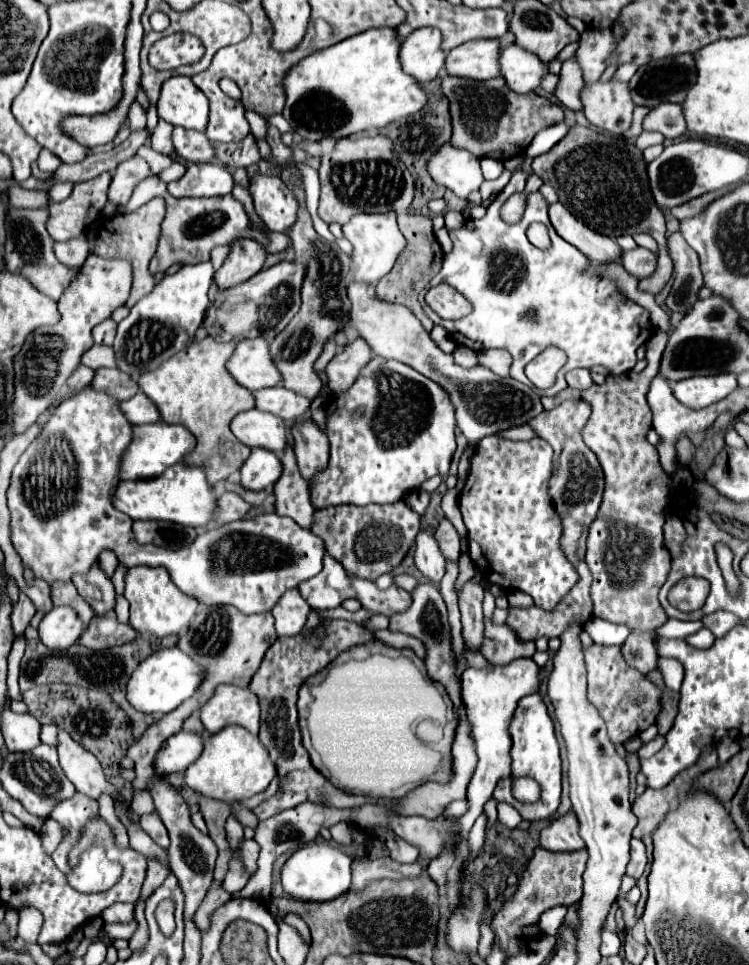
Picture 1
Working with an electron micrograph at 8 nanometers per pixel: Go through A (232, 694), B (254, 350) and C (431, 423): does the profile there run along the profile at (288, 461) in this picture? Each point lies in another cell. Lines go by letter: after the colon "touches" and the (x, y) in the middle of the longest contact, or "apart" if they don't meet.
A: apart
B: apart
C: touches (309, 497)

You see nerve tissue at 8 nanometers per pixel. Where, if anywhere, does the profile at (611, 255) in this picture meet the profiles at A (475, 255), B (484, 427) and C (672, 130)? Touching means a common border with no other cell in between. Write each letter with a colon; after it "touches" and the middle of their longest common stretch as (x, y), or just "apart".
A: touches (563, 238)
B: apart
C: apart

